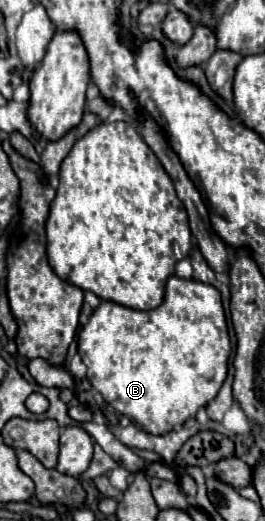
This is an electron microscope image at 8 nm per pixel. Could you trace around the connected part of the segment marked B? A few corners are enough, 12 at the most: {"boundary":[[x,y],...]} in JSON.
{"boundary":[[170,276],[164,302],[104,300],[78,332],[86,378],[166,434],[220,390],[220,292]]}

